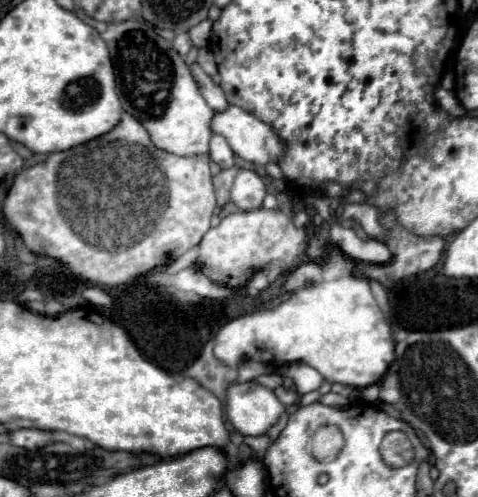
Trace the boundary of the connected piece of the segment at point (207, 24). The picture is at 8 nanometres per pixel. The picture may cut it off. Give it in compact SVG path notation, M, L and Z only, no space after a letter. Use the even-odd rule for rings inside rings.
M202 20L200 24L196 24L194 28L190 28L190 38L192 38L192 44L196 48L204 48L208 44L208 38L210 38L210 28L212 28L212 20Z

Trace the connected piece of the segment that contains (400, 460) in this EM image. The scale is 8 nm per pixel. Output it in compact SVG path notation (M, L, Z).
M396 434L396 438L384 438L380 444L380 454L382 460L392 468L406 466L414 460L414 448L404 434Z

